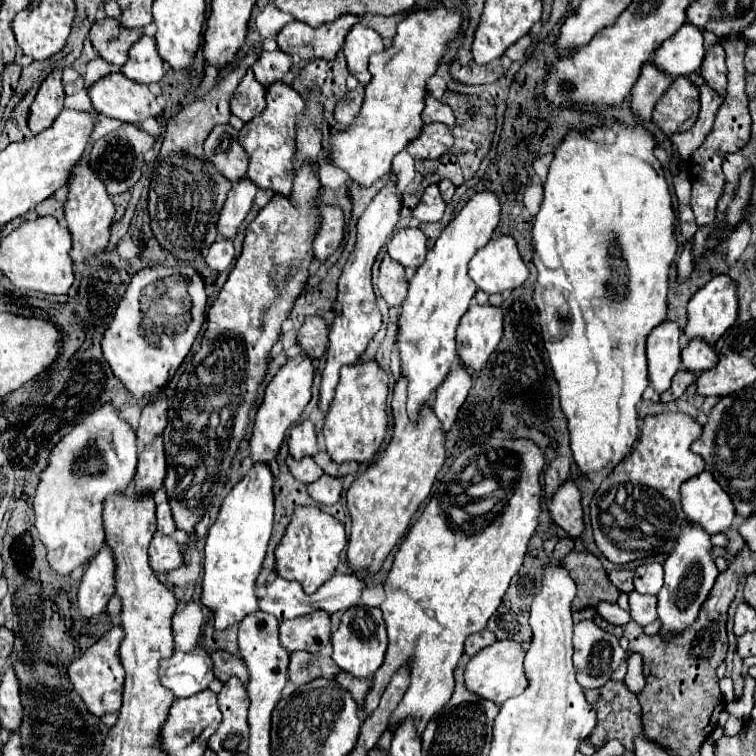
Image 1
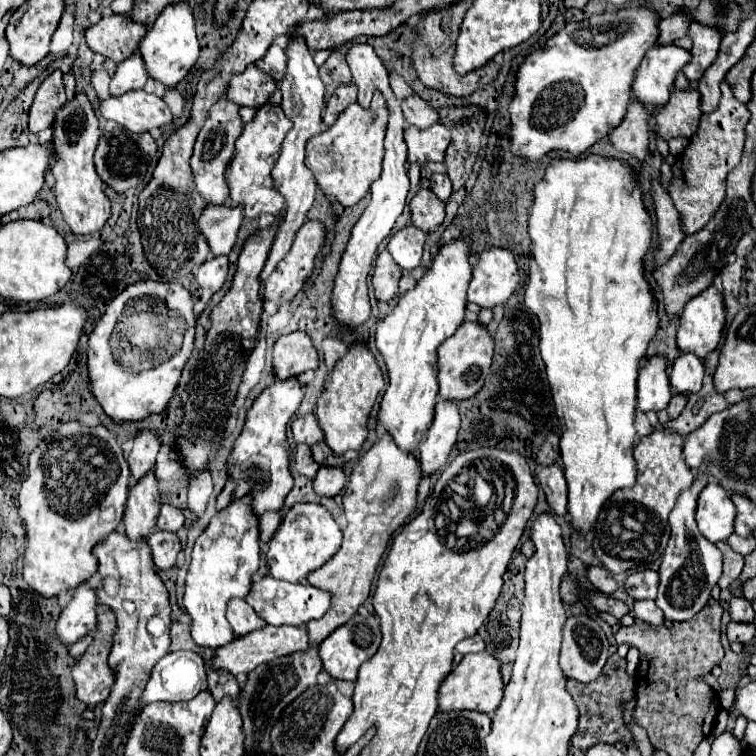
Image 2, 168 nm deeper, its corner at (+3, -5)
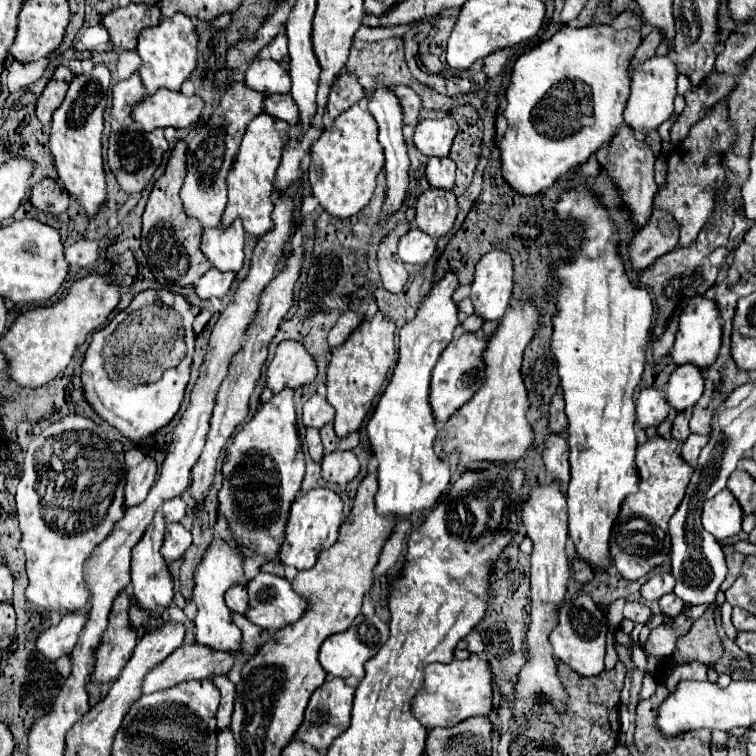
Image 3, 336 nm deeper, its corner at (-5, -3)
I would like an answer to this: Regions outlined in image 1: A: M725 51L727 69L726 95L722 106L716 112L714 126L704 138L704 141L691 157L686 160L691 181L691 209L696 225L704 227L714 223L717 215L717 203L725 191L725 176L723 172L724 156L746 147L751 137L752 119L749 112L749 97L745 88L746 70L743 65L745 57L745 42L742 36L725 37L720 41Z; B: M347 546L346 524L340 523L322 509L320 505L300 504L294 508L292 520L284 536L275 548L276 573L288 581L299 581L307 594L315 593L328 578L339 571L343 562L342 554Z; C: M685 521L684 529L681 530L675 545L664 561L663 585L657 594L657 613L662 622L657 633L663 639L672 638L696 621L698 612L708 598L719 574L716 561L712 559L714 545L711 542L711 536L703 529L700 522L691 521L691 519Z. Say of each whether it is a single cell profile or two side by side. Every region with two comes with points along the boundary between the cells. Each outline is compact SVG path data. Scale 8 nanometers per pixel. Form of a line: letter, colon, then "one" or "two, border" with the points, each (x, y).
A: one
B: one
C: one

